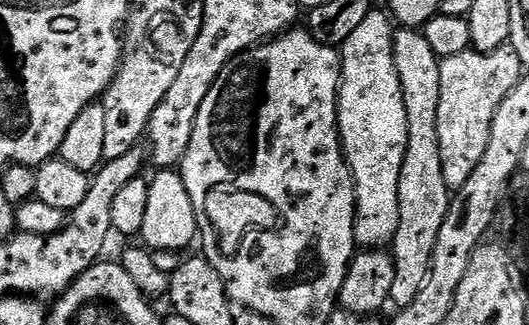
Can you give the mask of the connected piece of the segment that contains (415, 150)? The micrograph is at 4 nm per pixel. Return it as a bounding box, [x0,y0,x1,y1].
[390,29,451,309]

